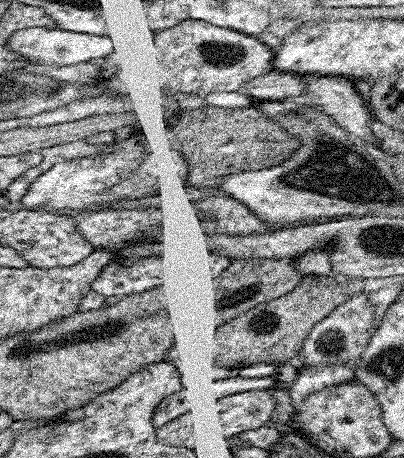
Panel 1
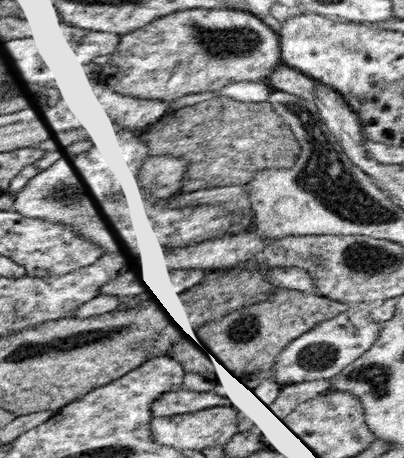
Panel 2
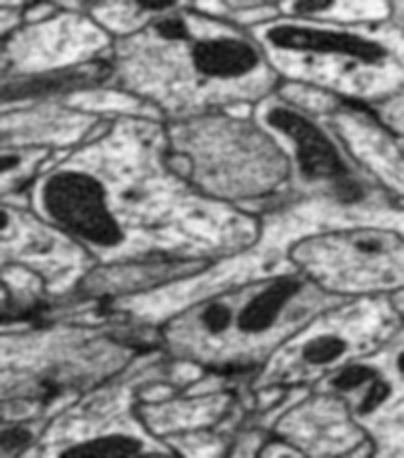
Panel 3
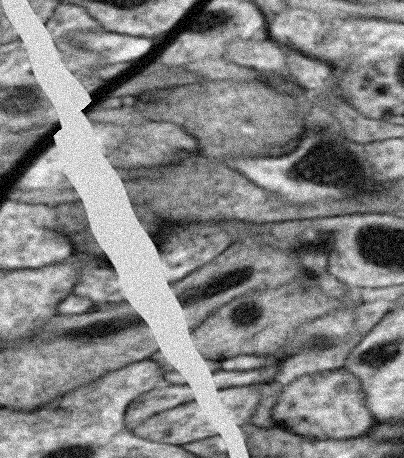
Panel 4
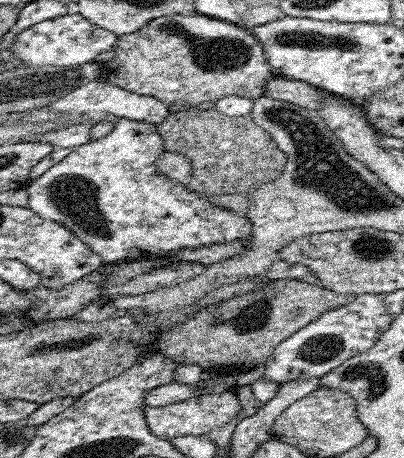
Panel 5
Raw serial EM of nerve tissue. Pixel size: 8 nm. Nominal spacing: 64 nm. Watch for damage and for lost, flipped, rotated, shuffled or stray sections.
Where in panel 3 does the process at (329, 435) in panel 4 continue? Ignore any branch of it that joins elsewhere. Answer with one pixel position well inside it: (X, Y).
(323, 428)

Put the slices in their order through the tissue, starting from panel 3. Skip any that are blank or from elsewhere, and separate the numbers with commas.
3, 5, 2, 1, 4

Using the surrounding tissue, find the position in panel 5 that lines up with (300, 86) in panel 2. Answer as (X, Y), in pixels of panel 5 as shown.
(288, 91)

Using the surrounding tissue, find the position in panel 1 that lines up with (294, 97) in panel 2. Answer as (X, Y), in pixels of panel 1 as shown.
(288, 103)

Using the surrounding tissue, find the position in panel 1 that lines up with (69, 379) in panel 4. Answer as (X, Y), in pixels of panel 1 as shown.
(93, 387)

